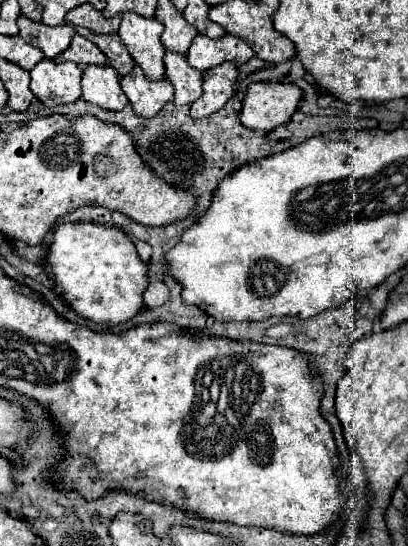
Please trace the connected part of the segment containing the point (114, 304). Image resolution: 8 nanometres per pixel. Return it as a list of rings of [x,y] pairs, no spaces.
[[[58,224],[54,230],[52,244],[48,246],[46,262],[54,274],[58,286],[62,286],[62,298],[66,304],[72,306],[76,314],[88,318],[98,324],[120,324],[128,322],[134,314],[138,314],[144,306],[142,294],[148,286],[148,268],[138,258],[134,242],[120,230],[102,224]]]

